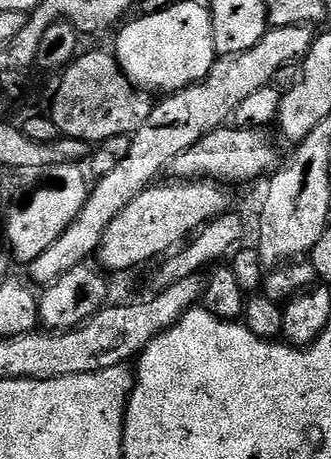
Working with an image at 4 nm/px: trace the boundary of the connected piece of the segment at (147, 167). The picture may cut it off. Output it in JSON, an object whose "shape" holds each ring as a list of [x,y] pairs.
{"shape":[[[289,25],[287,27],[270,27],[265,36],[242,55],[226,55],[218,58],[211,73],[195,85],[184,87],[181,91],[166,94],[165,99],[156,104],[151,117],[131,136],[131,153],[107,177],[96,180],[89,192],[89,200],[83,205],[79,217],[51,246],[33,263],[28,264],[28,278],[37,285],[48,285],[59,281],[63,273],[71,273],[81,263],[89,263],[101,248],[103,233],[107,225],[131,205],[131,201],[146,187],[158,182],[157,174],[164,172],[191,145],[195,145],[207,133],[218,131],[236,116],[239,105],[255,93],[255,89],[270,86],[281,66],[296,64],[304,60],[311,49],[315,31],[312,26]]]}

